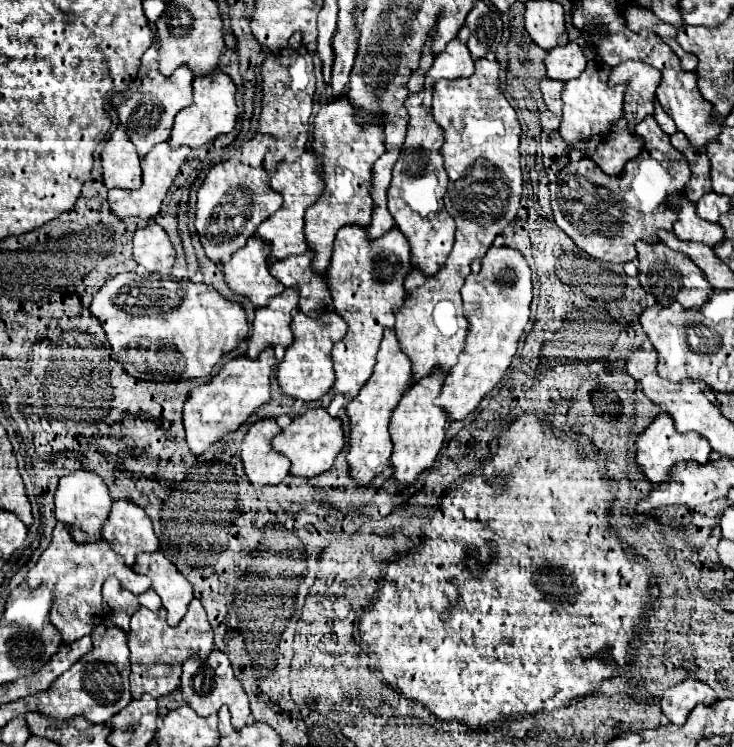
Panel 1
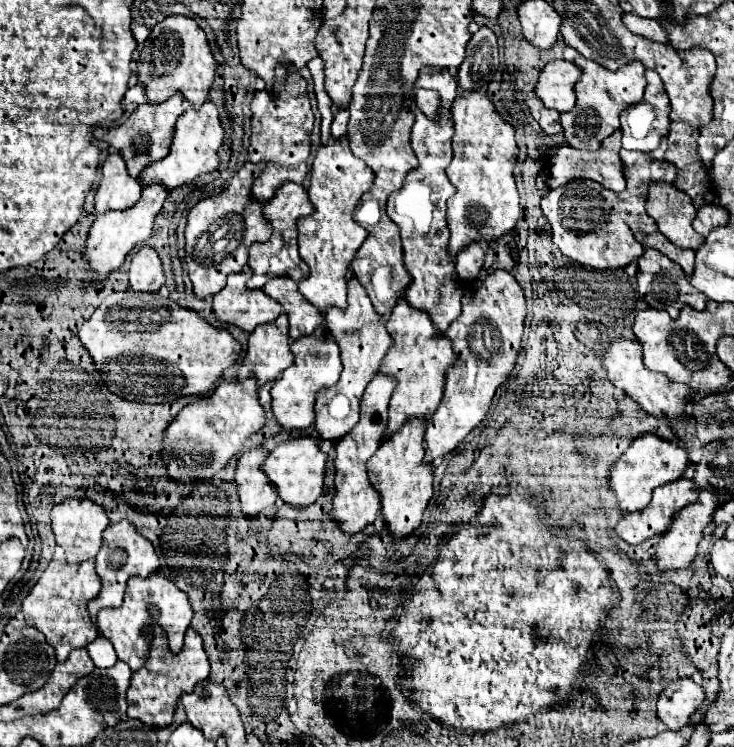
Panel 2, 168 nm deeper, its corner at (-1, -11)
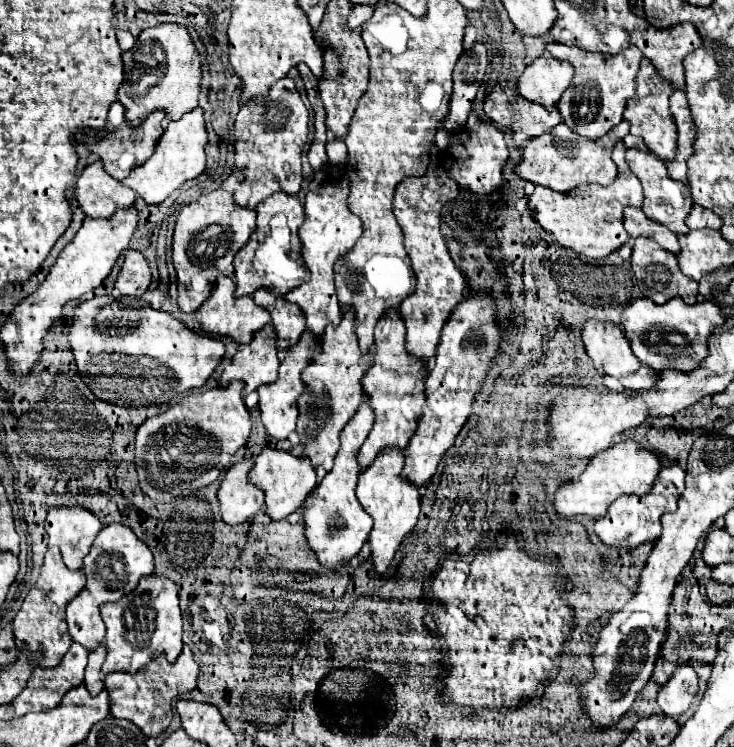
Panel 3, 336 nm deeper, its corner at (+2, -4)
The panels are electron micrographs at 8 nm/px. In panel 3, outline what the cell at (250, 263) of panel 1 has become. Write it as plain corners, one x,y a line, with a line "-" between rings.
220,276
218,284
214,286
214,292
210,294
210,300
206,300
206,304
202,304
202,308
196,312
196,318
204,332
216,334
216,336
228,336
228,338
236,340
238,344
248,344
248,342
252,342
254,332
258,332
260,328
270,324
270,314
264,308
258,308
254,304
254,300
250,300
250,296
236,298
234,290
236,290
234,282
226,276

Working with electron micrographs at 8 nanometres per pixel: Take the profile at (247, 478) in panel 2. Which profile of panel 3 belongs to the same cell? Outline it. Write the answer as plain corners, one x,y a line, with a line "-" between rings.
240,460
236,462
222,478
218,488
218,502
220,502
220,516
224,524
236,526
244,524
254,516
258,510
264,508
262,492
248,482
248,472
252,462

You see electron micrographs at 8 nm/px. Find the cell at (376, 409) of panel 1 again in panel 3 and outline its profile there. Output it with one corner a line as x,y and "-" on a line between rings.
364,400
354,420
350,420
350,424
346,424
346,428
342,430
340,450
336,454
332,472
324,476
322,484
316,488
316,492
304,506
302,524
304,524
304,536
308,540
308,546
316,554
320,566
334,572
338,572
346,562
350,562
362,550
372,530
372,520
370,516
366,516
366,512
358,504
358,498
354,494
356,482
358,482
358,470
360,470
356,460
358,448
364,444
372,426
374,426
374,414
370,412
368,400

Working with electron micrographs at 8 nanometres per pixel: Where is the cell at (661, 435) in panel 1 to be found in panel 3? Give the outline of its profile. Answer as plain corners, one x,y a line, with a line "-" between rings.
632,440
618,442
608,450
598,452
598,456
590,460
586,470
578,476
578,480
560,486
552,502
554,510
560,518
574,518
574,516
588,516
592,520
602,518
606,514
606,508
616,498
624,494
644,496
646,492
650,492
650,484
656,480
658,470
660,470
660,460
654,456
654,452
642,448

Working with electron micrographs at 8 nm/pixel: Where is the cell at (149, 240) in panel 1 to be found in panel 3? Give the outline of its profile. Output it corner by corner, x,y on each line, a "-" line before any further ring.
128,250
124,256
124,264
120,268
120,274
114,282
114,288
122,294
122,296
134,296
140,298
146,288
150,286
150,268
148,262
144,260
142,252
136,250

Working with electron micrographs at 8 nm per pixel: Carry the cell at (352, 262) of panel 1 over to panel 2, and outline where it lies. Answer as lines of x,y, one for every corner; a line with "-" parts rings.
355,275
347,279
347,307
327,307
325,311
325,325
333,333
335,341
341,349
343,373
341,379
333,389
321,389
317,393
315,403
315,427
323,439
339,439
347,431
351,431
359,419
359,403
365,387
373,379
373,375
381,367
381,359
385,357
387,349
393,345
393,337
387,333
385,323
387,319
373,309
369,295
361,283
357,283

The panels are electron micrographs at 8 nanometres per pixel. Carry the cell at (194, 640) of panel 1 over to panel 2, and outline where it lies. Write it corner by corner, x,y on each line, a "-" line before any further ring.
149,623
143,627
141,631
145,637
149,637
149,657
145,661
145,665
141,667
141,671
133,673
129,691
127,691
127,717
131,719
141,719
147,725
153,727
165,727
171,725
173,721
173,713
177,707
177,701
183,693
193,691
193,687
197,685
197,681
205,679
211,671
207,653
203,649
203,639
201,635
189,627
185,633
185,643
183,649
179,653
173,653
167,645
167,635
161,627
157,627
157,623

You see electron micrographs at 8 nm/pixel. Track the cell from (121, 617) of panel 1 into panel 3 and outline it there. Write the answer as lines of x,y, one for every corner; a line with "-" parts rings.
146,576
140,580
134,598
122,598
102,604
100,616
106,624
106,660
104,674
110,672
138,672
150,660
166,654
168,662
174,662
182,652
182,614
178,608
176,584
162,576

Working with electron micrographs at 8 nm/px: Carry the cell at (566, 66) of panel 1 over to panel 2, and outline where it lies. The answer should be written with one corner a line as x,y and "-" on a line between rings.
565,59
551,61
539,73
535,93
547,109
555,109
559,113
573,111
575,107
573,87
581,79
581,75
583,71
573,61

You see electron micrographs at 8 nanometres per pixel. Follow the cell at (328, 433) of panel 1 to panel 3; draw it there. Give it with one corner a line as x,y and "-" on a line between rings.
264,448
256,458
254,468
248,474
248,480
250,484
258,486
264,492
266,514
270,516
270,520
284,520
288,514
302,508
306,496
316,486
316,472
314,468
310,468
310,460
306,458
292,456
290,452
282,452
282,450

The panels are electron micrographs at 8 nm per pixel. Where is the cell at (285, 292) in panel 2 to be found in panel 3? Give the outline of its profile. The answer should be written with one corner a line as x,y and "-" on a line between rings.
262,290
254,292
252,298
258,306
268,310
272,316
272,326
276,330
278,350
286,350
286,348
294,346
306,328
304,316
298,312
298,308
294,308
294,304
286,304
284,298
274,300
270,296
270,292
262,292

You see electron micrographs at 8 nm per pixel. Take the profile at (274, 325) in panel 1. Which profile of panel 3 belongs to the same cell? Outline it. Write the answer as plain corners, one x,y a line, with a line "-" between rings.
266,324
260,332
254,334
250,344
238,346
232,362
224,368
220,386
226,386
232,380
242,380
242,396
248,396
262,384
272,384
278,378
278,350
274,344
274,328

